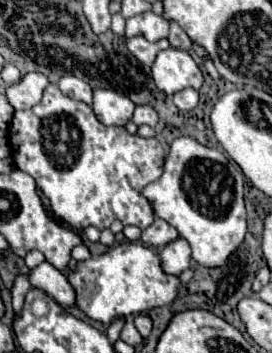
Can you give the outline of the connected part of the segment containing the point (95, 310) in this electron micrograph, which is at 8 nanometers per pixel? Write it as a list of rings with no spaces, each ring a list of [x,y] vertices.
[[[123,242],[111,246],[105,254],[77,264],[75,272],[67,272],[77,292],[77,306],[93,320],[111,324],[115,318],[137,316],[157,306],[171,304],[181,288],[179,276],[165,274],[157,252],[139,242]]]

